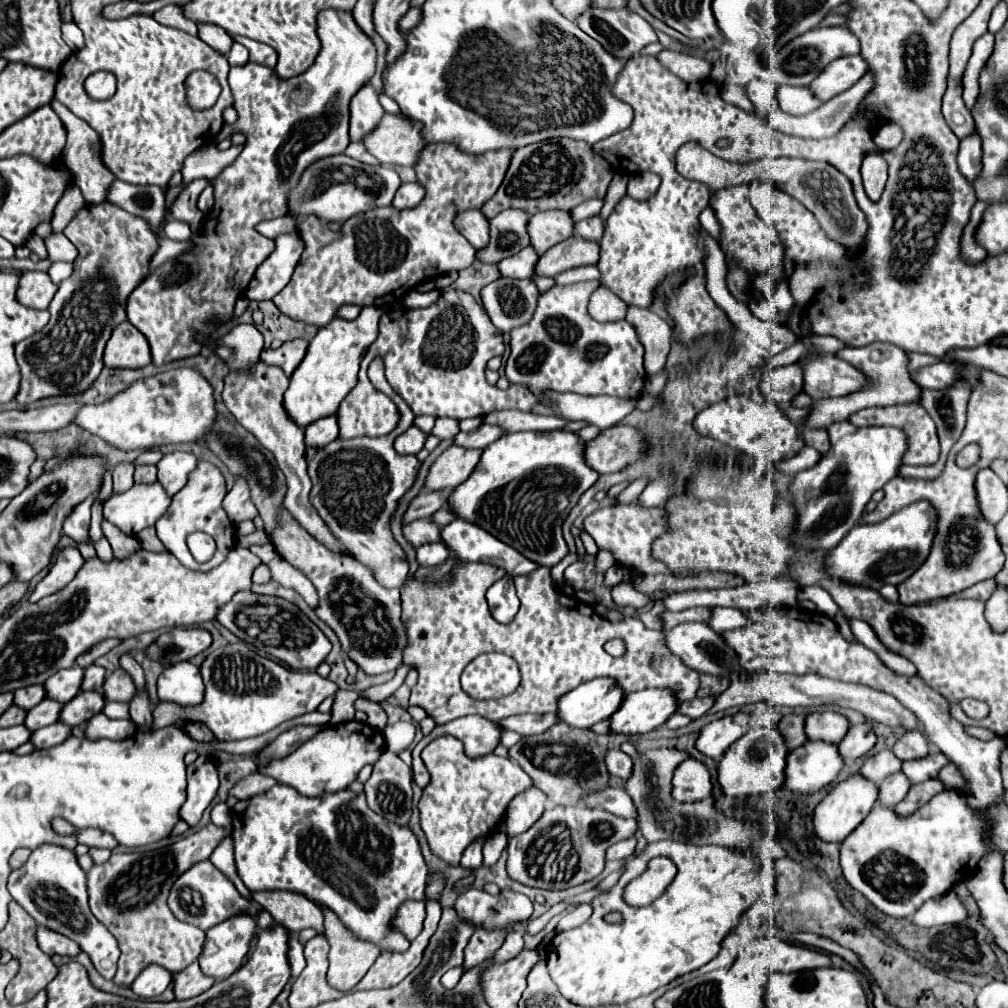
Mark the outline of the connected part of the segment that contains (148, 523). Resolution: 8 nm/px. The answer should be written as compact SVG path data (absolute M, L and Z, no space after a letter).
M159 483L133 485L125 493L113 493L103 505L103 517L119 527L125 535L137 535L145 527L153 527L167 513L171 497Z

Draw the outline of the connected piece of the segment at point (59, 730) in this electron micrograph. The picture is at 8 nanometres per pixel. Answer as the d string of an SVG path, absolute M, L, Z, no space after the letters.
M55 723L55 725L49 725L49 727L45 727L45 729L33 731L31 743L33 743L37 749L47 749L47 747L59 745L59 743L65 741L69 735L71 735L71 727L69 727L69 725Z

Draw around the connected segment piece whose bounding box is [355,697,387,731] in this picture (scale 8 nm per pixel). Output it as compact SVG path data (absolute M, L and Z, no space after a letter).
M357 699L355 701L355 709L363 709L369 717L367 717L367 725L377 729L377 731L383 731L385 729L385 723L387 723L387 715L383 711L383 707L379 703L373 703L373 701L367 701L367 699Z

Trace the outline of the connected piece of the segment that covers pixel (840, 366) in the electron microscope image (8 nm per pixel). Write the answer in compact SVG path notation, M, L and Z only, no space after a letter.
M811 355L803 359L805 391L811 399L845 397L865 389L867 377L853 365L837 359L835 355Z

